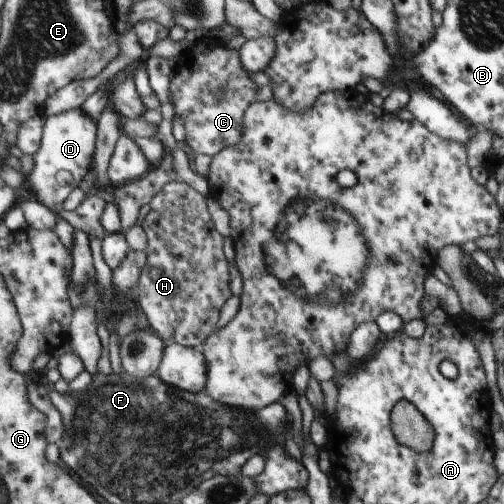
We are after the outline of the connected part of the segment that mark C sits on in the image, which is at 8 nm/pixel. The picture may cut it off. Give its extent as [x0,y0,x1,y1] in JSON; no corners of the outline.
[170,39,260,158]

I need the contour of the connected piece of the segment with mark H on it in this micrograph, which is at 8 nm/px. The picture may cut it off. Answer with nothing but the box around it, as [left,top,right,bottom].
[138,182,232,347]

